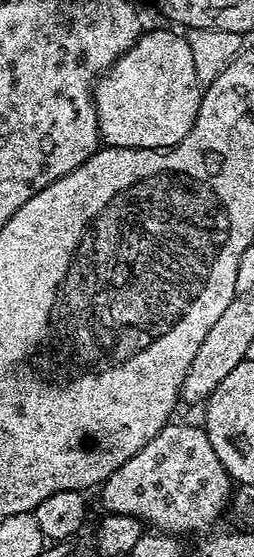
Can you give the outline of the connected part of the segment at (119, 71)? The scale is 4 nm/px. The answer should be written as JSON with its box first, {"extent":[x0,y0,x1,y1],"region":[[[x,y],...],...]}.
{"extent":[95,28,202,150],"region":[[[164,28],[145,31],[136,39],[136,44],[130,46],[130,50],[118,57],[95,81],[96,117],[100,139],[105,145],[114,148],[167,150],[180,144],[182,138],[190,134],[200,109],[202,85],[194,74],[194,58],[190,55],[187,35],[176,32],[167,32]]]}

